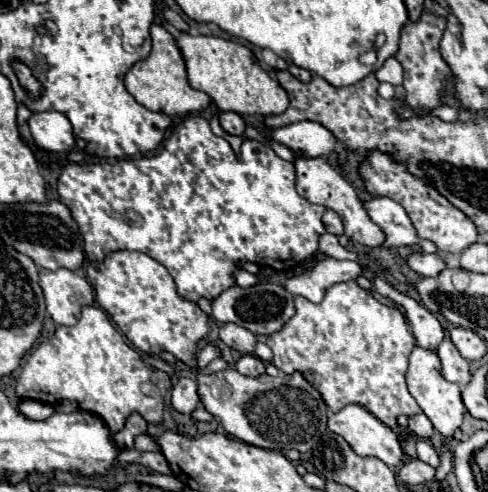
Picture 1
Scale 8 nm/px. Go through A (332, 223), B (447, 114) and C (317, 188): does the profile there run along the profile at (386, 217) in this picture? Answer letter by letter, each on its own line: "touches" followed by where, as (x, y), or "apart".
A: apart
B: apart
C: touches (375, 223)

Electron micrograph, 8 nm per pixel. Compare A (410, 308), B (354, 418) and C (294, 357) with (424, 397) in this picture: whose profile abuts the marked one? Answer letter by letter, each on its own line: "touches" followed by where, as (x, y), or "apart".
A: touches (425, 349)
B: apart
C: touches (407, 385)

